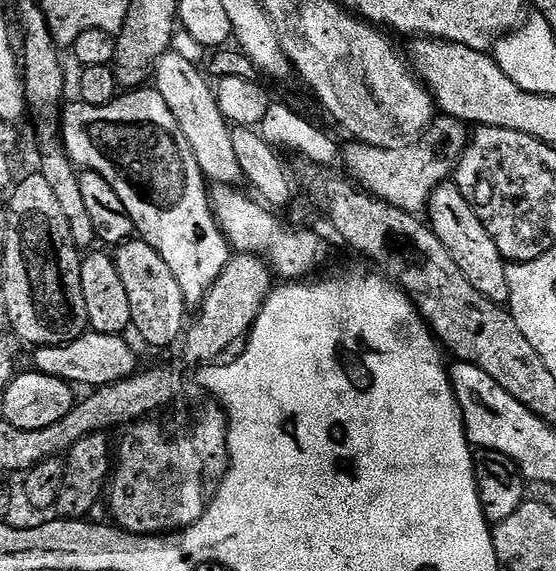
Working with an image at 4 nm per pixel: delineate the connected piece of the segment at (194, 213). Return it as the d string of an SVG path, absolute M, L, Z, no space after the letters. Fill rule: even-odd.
M142 86L126 91L102 108L80 102L74 102L70 108L68 105L61 114L61 141L78 169L103 174L103 178L115 186L115 194L119 194L123 206L127 206L127 214L131 214L140 239L148 242L159 258L167 262L171 274L175 274L186 305L200 305L215 278L223 274L231 249L209 202L210 185L199 170L199 162L195 162L187 138L183 138L183 130L179 130L179 122L175 122L175 114L171 114L156 87Z

